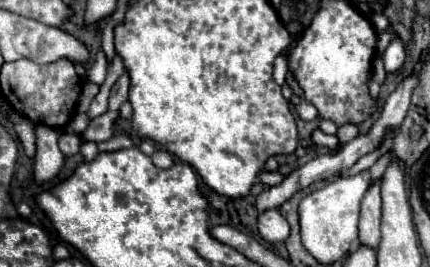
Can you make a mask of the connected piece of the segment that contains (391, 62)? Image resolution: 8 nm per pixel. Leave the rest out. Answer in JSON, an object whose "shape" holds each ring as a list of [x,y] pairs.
{"shape":[[[394,39],[388,49],[382,53],[382,59],[384,59],[384,69],[386,73],[394,73],[402,67],[404,59],[406,59],[406,51],[404,51],[404,45],[400,43],[400,39]]]}

